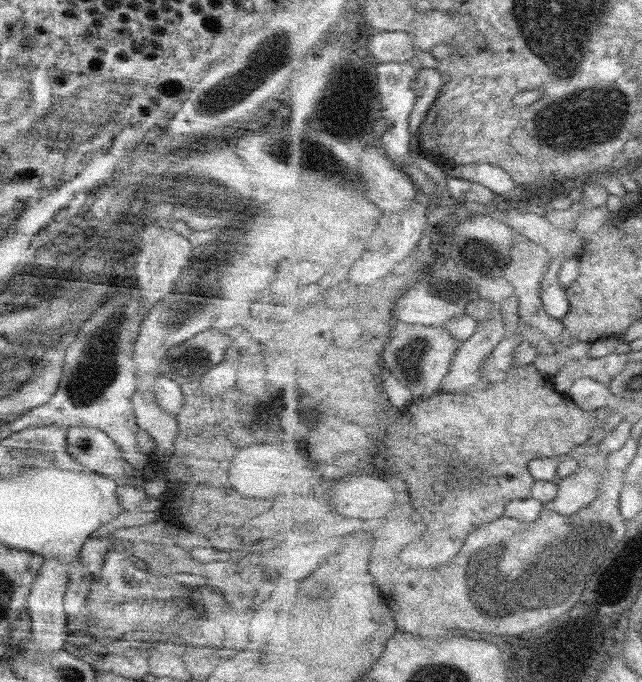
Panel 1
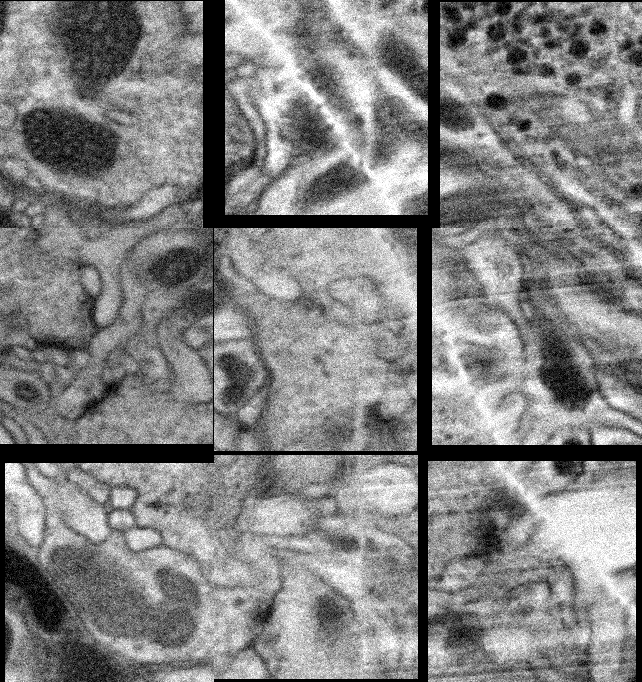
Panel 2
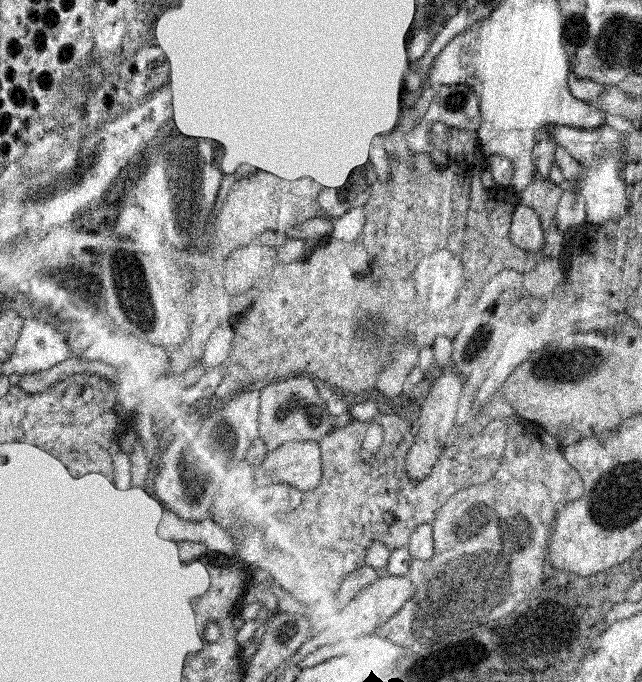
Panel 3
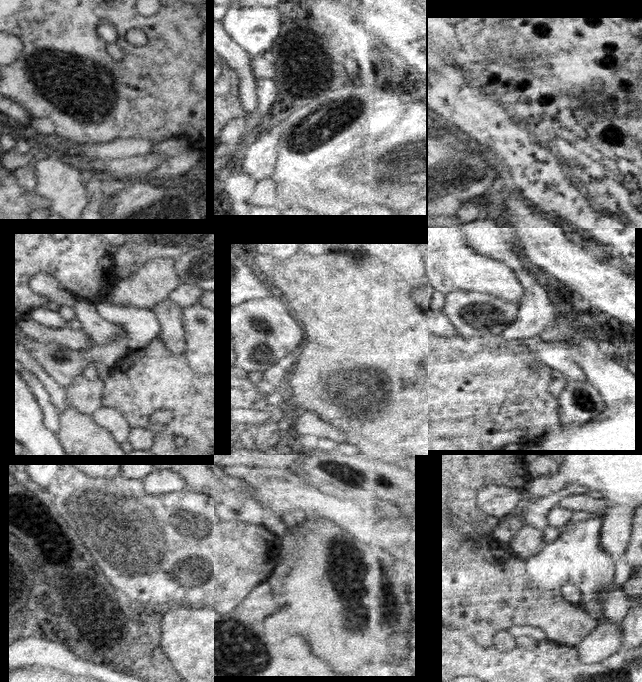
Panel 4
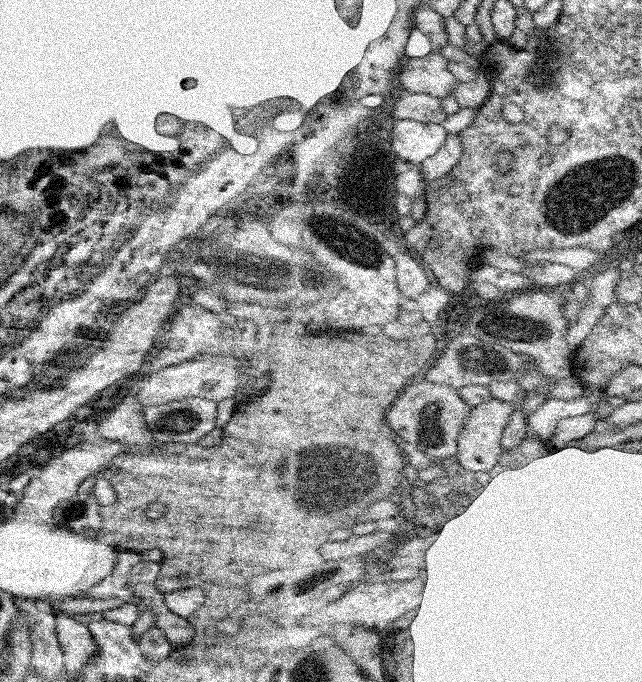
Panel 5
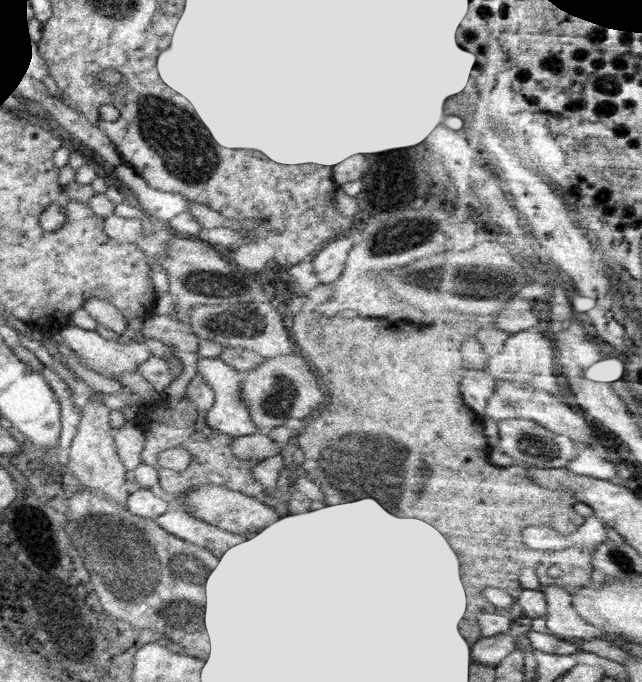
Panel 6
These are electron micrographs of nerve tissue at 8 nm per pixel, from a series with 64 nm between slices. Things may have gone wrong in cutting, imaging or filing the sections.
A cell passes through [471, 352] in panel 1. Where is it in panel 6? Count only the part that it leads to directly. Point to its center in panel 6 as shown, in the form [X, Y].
[229, 415]

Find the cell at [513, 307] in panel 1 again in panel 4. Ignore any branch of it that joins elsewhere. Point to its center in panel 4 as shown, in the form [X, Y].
[173, 333]

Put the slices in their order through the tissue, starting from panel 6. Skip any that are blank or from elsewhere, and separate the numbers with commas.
6, 5, 4, 3, 2, 1

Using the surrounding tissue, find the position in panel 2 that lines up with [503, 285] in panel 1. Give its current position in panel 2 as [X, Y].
[157, 294]

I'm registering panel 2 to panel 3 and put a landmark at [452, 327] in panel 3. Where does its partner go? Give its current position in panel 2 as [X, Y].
[346, 511]

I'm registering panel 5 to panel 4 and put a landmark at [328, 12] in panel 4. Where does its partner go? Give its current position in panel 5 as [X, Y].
[337, 124]

